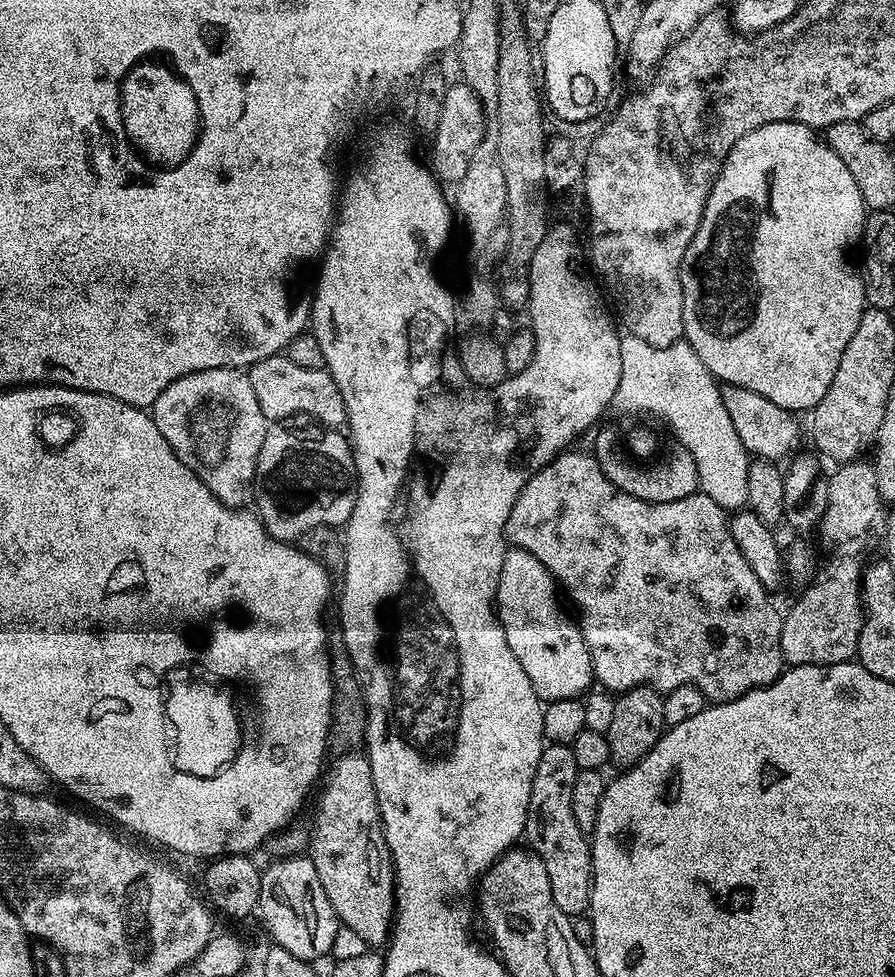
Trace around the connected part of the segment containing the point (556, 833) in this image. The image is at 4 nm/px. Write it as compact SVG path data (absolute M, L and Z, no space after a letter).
M545 743L538 770L534 770L524 827L527 847L546 868L556 906L571 918L583 917L592 903L592 849L589 837L574 822L574 782L579 772L569 745Z

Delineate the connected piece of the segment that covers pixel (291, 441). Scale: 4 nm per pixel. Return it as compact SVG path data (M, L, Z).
M272 426L265 431L262 450L258 450L256 459L254 500L256 496L255 511L258 513L260 523L268 529L268 535L273 540L296 542L302 534L306 534L306 530L314 530L318 526L339 529L347 524L356 501L354 487L356 467L352 461L349 441L339 431L329 430L323 426L288 427L292 426Z

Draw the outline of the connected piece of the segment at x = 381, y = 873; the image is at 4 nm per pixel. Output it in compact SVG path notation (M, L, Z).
M367 755L344 756L333 766L328 785L316 804L316 821L310 824L310 855L314 870L318 870L318 882L322 882L322 890L326 890L330 906L334 906L337 921L354 930L367 946L387 945L396 911L396 869L392 867L392 853L384 840L384 823L380 821L380 807Z

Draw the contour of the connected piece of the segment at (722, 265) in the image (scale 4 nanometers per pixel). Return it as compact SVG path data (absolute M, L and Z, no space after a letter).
M770 122L766 126L758 126L758 130L750 130L750 134L746 134L742 138L738 138L738 142L734 142L734 146L730 150L730 154L724 160L724 165L720 168L720 173L716 176L714 186L708 195L708 201L704 207L702 214L702 222L698 226L698 230L694 234L694 238L690 242L690 246L684 255L684 266L680 270L682 278L682 294L684 295L684 340L692 347L694 354L698 354L698 358L706 366L706 370L711 376L715 376L721 385L733 384L734 386L742 386L746 390L754 390L754 394L762 394L762 398L770 398L770 402L774 402L778 406L782 406L786 411L793 414L807 413L815 408L818 402L822 402L822 394L826 394L826 390L830 386L830 382L834 382L834 373L838 371L838 362L842 362L842 350L846 350L846 342L850 342L850 338L854 338L854 330L858 330L858 322L862 318L866 301L864 298L864 281L861 273L852 269L852 264L848 261L848 251L852 247L857 247L858 241L862 236L862 229L866 219L866 209L862 202L862 194L858 194L858 185L854 182L854 177L850 175L850 170L846 170L846 166L842 163L842 158L838 158L838 154L834 154L834 150L829 148L823 139L820 140L813 129L808 128L805 124L795 124L794 122Z

